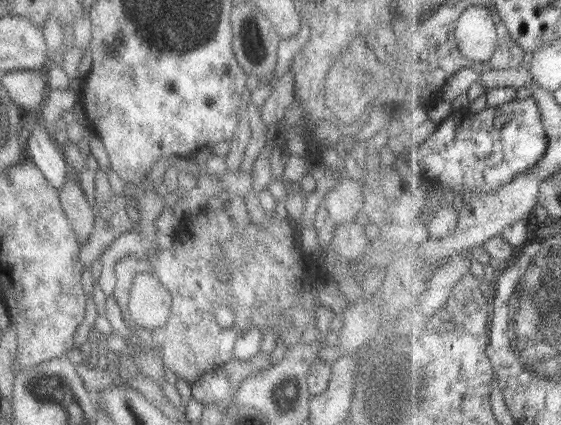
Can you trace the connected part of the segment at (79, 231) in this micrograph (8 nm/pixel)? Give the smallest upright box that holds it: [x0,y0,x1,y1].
[58,173,94,243]

